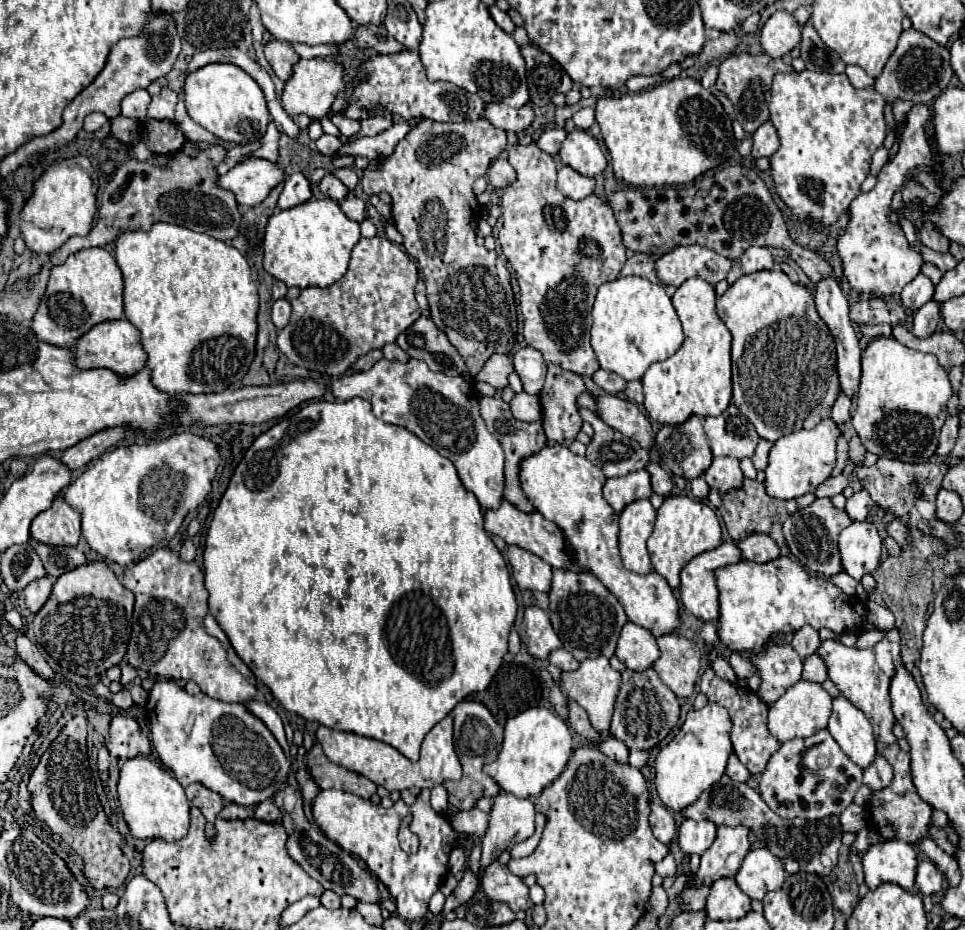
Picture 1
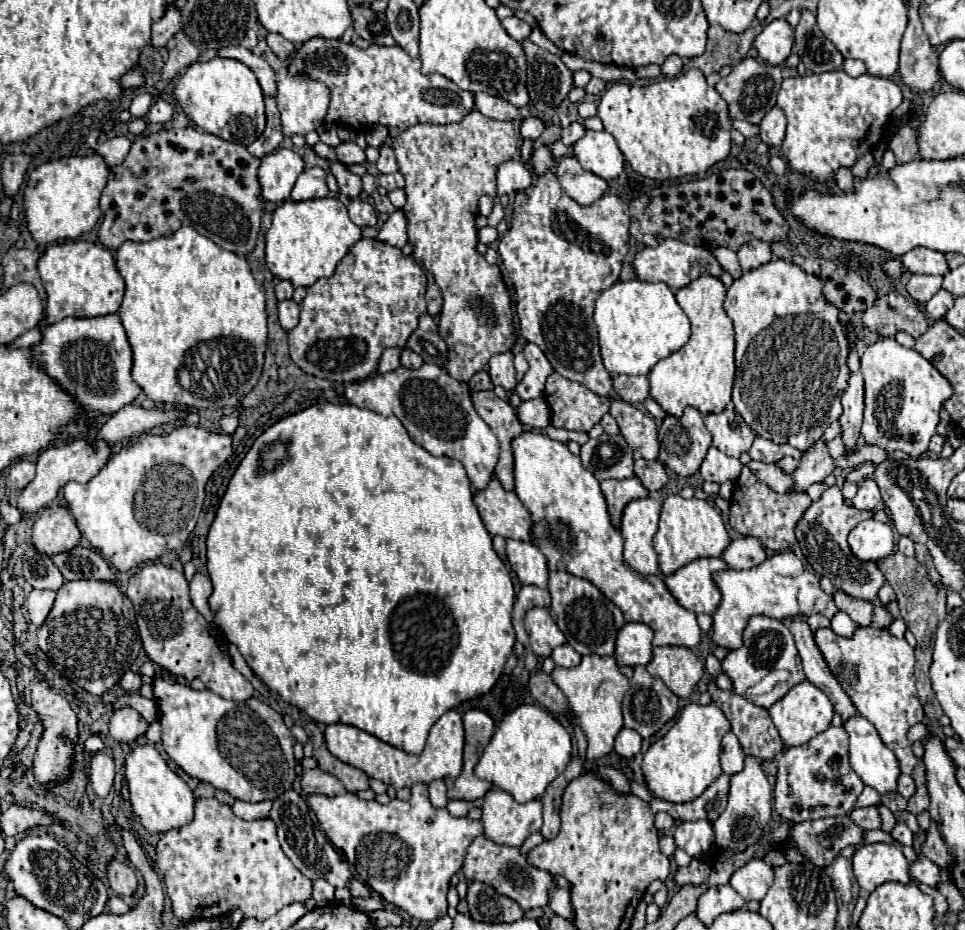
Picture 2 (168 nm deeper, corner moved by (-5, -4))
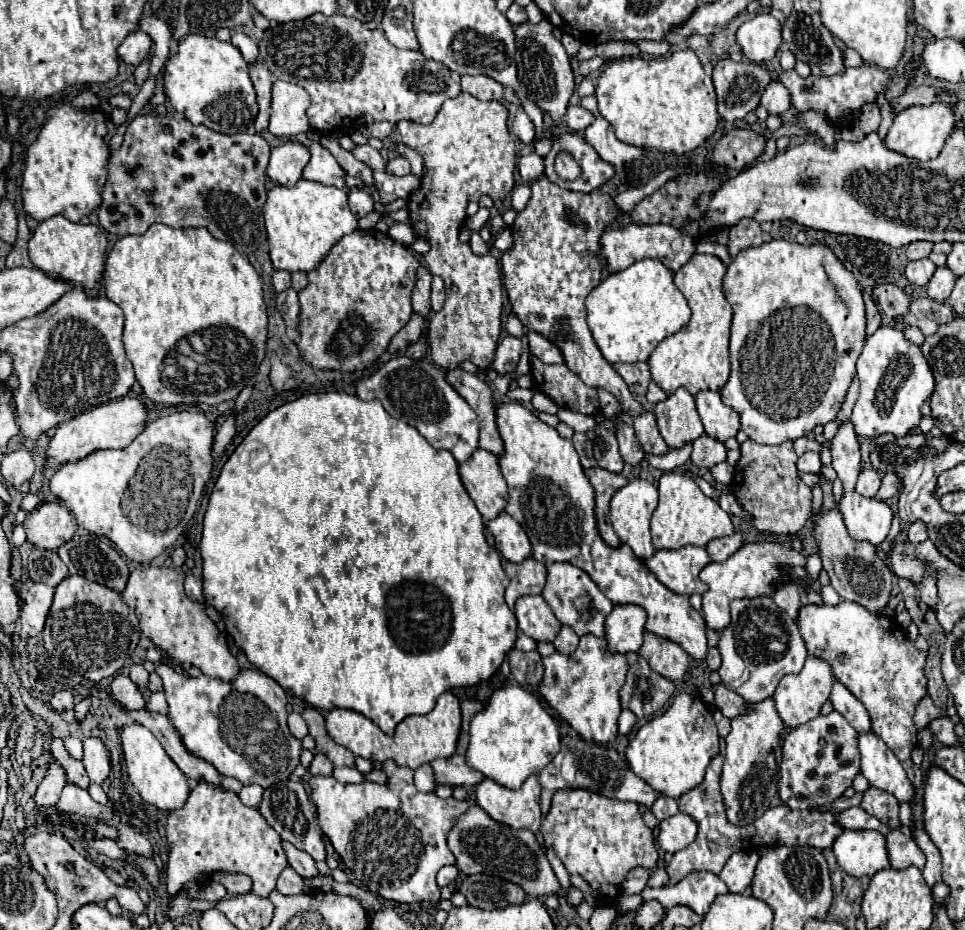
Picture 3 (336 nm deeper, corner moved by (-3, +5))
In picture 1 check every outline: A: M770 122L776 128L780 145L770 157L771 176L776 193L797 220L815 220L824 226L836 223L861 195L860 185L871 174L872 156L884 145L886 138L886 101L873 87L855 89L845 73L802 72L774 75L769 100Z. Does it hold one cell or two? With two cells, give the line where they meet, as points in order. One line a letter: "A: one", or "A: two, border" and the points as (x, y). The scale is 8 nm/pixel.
A: one

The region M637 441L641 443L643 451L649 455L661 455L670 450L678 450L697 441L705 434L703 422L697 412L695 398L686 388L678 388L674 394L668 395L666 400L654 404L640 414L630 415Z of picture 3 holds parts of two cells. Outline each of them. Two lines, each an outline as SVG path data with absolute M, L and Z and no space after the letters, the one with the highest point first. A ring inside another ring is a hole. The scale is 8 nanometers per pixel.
M678 388L666 400L654 404L651 411L670 450L678 450L705 434L695 398L686 388Z
M646 409L640 414L630 415L630 417L637 441L641 443L646 454L661 455L670 452L670 448L657 429L656 418L651 409Z

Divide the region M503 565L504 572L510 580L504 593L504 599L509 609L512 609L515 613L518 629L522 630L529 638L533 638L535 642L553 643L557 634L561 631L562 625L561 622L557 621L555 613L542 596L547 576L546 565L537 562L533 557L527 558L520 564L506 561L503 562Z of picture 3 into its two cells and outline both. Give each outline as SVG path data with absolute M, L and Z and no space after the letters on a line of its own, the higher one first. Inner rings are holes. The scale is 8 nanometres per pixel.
M529 557L520 564L506 561L503 565L504 572L510 580L504 593L509 609L513 610L518 598L525 595L542 595L547 576L545 564Z
M525 595L518 598L514 609L518 629L535 642L553 643L561 631L561 622L542 595Z

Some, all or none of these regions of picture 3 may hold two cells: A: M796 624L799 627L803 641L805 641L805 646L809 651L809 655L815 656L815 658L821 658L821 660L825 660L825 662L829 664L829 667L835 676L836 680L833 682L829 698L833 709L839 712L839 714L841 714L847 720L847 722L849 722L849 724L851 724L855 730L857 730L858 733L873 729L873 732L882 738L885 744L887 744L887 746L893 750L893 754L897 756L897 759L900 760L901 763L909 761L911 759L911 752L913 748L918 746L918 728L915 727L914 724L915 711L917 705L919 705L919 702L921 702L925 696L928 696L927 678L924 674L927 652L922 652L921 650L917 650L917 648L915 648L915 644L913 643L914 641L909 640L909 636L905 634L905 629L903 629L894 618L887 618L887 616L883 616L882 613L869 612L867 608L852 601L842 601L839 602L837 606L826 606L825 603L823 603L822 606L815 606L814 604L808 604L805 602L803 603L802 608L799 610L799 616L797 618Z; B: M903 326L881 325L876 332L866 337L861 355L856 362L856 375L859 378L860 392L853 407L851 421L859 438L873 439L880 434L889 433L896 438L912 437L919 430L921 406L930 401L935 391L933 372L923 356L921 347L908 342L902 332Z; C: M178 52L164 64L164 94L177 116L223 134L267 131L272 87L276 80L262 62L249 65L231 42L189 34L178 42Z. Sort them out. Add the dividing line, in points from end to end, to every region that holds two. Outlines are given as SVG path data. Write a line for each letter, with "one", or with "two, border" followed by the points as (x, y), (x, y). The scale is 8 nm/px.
A: two, border (836, 680), (840, 681), (864, 707), (868, 713), (871, 728)
B: one
C: two, border (249, 65), (248, 74), (255, 92), (257, 104), (257, 113), (253, 123), (255, 132)

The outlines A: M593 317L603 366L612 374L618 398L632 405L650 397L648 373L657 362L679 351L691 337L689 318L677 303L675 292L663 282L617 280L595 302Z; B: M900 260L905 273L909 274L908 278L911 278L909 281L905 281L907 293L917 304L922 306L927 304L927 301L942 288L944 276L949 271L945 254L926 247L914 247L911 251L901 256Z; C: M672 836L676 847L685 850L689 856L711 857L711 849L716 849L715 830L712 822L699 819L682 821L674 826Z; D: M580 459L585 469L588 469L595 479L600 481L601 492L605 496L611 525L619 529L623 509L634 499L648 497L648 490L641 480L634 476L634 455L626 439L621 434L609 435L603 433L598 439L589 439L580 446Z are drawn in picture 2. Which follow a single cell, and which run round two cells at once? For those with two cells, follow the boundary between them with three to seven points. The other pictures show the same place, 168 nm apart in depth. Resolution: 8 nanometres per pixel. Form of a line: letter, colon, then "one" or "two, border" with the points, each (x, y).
A: two, border (612, 376), (616, 373), (647, 376)
B: two, border (909, 274), (929, 273), (941, 274), (943, 276)
C: one
D: two, border (634, 476), (621, 479), (604, 478), (600, 482)

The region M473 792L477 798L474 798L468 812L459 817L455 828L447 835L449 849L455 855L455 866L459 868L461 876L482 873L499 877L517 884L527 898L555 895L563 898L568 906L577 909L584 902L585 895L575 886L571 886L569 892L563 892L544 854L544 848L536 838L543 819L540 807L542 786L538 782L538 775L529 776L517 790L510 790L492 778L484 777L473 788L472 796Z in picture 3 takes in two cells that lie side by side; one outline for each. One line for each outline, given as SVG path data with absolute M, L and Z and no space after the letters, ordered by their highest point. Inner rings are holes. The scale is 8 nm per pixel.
M538 775L529 776L517 790L510 790L509 787L497 784L492 778L484 777L483 781L473 788L472 796L473 792L477 796L474 798L476 804L496 822L506 824L510 828L531 830L533 833L540 831L543 819L540 807L542 786L538 782Z
M475 801L471 802L468 812L459 817L455 828L448 833L447 842L455 855L455 866L459 868L461 876L482 873L499 877L517 884L527 898L555 895L563 898L573 909L584 902L585 895L575 886L571 886L569 892L563 892L563 887L544 854L544 848L537 841L536 833L496 822Z

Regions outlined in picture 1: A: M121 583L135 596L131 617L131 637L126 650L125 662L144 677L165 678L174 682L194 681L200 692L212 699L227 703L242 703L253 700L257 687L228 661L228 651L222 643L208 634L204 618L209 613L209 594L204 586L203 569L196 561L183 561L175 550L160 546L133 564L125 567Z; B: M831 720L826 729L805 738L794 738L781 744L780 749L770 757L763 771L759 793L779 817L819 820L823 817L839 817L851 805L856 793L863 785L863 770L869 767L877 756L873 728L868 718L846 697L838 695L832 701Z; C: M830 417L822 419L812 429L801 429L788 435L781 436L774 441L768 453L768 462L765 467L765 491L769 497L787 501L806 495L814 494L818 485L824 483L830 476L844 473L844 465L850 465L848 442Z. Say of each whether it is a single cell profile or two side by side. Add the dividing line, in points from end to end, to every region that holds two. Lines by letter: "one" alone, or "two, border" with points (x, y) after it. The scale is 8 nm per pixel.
A: one
B: two, border (827, 727), (827, 731), (839, 748), (862, 770)
C: two, border (840, 435), (836, 443), (836, 458), (835, 465), (831, 470), (832, 475)

